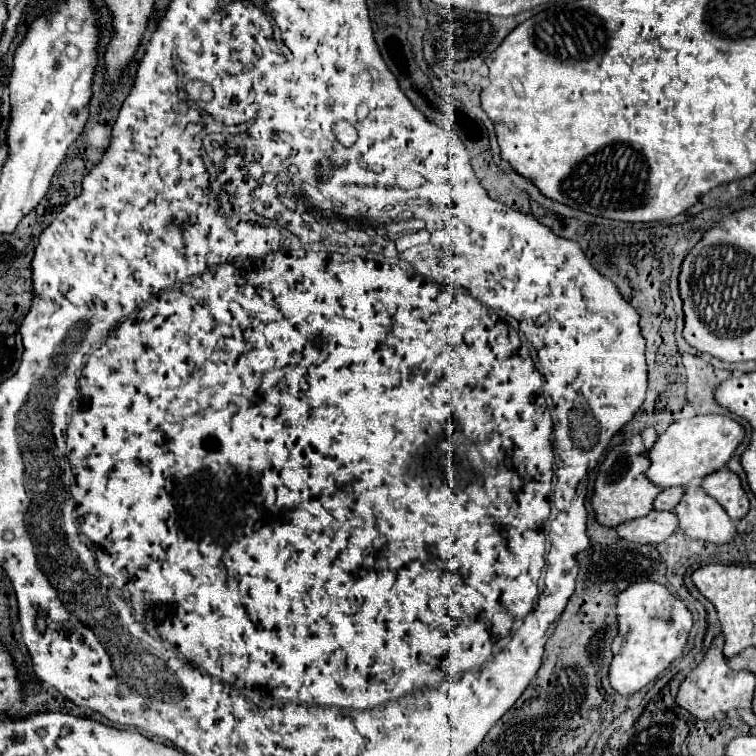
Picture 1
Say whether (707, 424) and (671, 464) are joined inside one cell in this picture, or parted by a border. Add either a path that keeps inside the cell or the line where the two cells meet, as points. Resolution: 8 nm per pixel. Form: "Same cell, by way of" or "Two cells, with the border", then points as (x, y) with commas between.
Same cell, by way of (693, 445)

